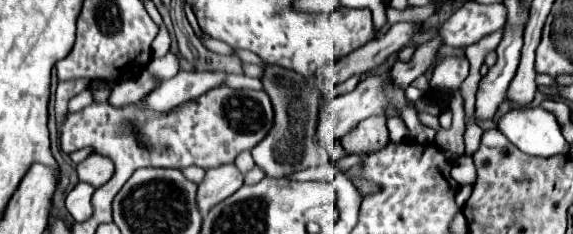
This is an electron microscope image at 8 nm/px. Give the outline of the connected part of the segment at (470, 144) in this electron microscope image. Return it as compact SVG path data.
M469 123L467 125L467 131L465 131L465 153L467 155L473 155L477 151L481 133L483 133L483 129L477 123Z

